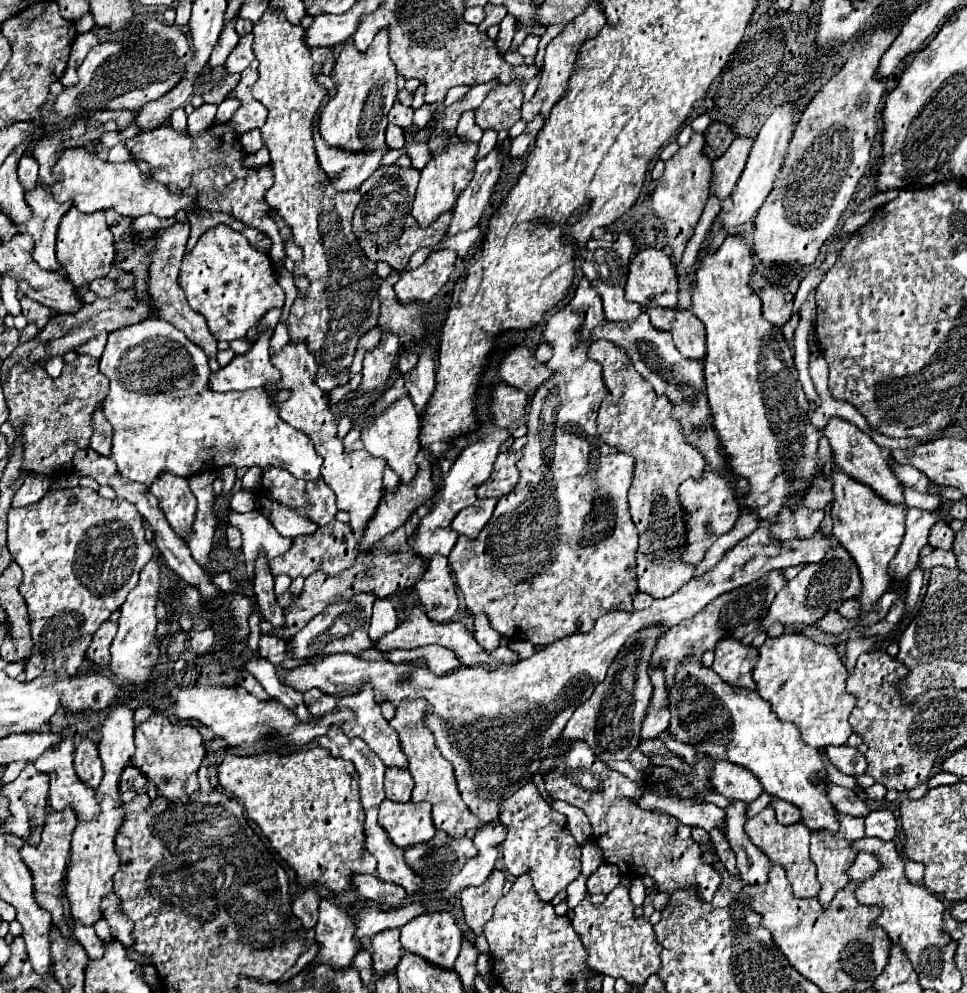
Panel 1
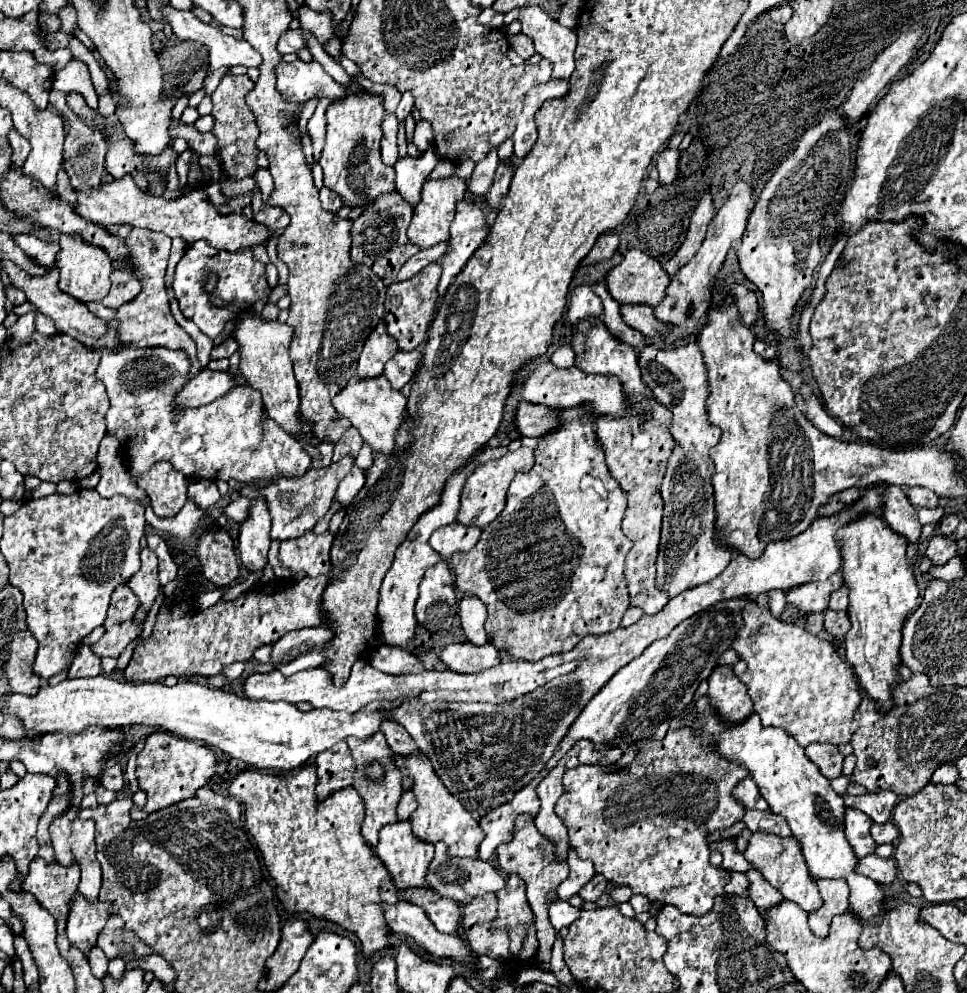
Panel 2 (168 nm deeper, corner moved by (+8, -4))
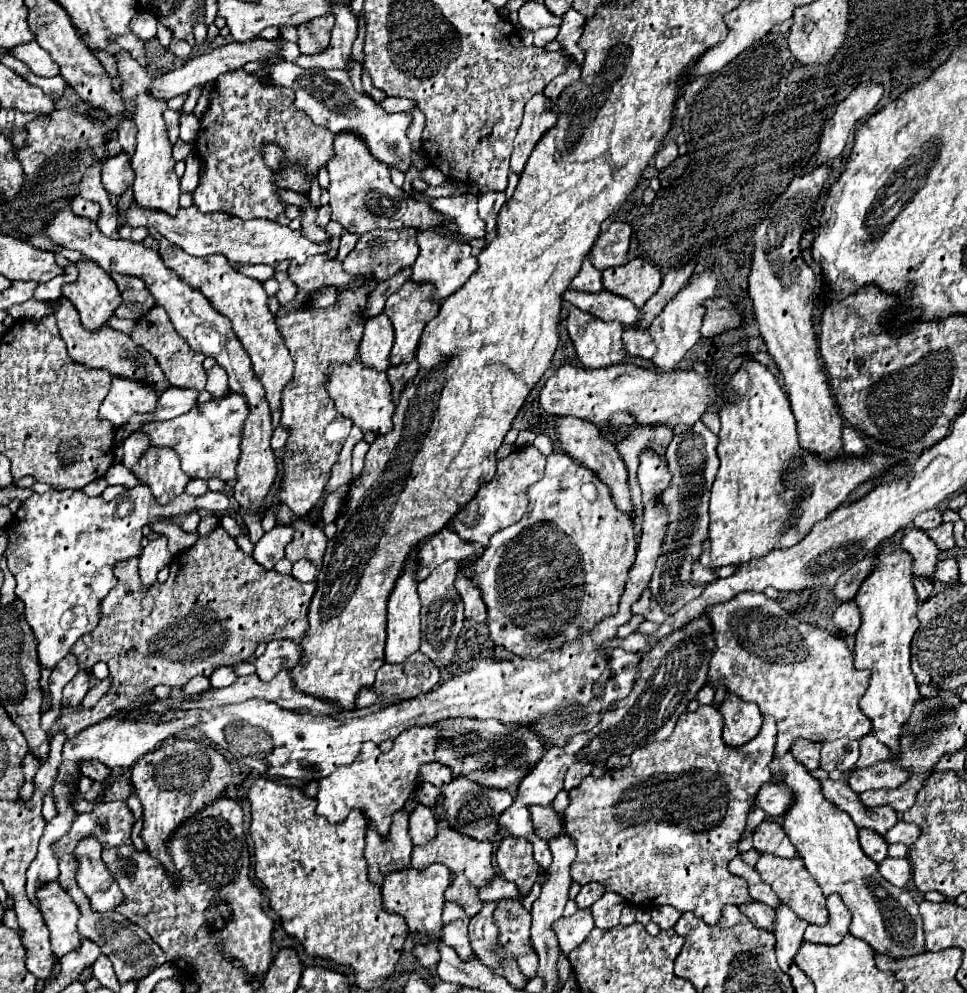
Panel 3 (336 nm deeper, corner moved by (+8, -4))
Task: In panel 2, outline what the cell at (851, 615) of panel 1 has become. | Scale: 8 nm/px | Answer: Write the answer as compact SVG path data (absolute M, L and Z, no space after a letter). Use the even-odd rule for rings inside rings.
M843 584L839 590L831 592L829 608L831 610L847 610L847 596L849 596L849 588Z

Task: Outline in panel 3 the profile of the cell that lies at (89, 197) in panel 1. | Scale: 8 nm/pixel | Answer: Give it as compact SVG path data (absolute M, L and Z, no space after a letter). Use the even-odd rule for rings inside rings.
M131 202L131 206L125 212L125 224L127 226L145 226L157 230L161 236L165 236L169 242L177 244L185 252L193 256L209 256L209 254L223 254L231 264L269 264L275 266L281 260L297 260L299 264L305 262L305 258L329 252L329 248L315 244L311 240L305 240L301 232L291 230L287 226L281 226L275 220L249 220L243 222L241 218L225 212L213 212L203 214L197 210L197 206L179 208L175 216L163 212L163 210L149 210L141 208L139 204Z

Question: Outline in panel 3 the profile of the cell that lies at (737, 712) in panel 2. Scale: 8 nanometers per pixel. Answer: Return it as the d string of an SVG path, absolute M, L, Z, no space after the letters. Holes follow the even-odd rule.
M725 692L725 700L721 702L721 706L717 710L721 712L721 716L725 720L723 740L729 746L741 746L741 744L749 742L751 738L757 736L757 732L763 724L759 706L749 704L731 692Z

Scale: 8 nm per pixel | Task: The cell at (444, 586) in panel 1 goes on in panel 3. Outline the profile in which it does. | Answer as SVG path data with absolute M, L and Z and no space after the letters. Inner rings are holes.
M447 560L437 566L425 580L419 582L419 598L421 598L421 652L429 656L437 668L447 666L453 660L455 642L463 628L463 604L455 590L455 576L457 576L457 562Z

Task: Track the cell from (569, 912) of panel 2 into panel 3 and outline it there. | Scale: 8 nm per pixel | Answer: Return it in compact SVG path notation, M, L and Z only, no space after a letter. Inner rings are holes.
M577 910L573 916L563 916L557 922L553 922L553 932L559 938L559 946L563 950L563 954L567 956L573 948L577 948L577 944L581 944L589 930L593 928L593 918L591 918L591 910Z

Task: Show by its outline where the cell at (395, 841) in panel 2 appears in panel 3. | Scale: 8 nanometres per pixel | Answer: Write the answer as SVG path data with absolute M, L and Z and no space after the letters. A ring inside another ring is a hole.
M429 864L421 870L409 866L409 868L401 868L401 870L391 870L385 874L385 882L383 882L383 900L385 906L397 914L401 914L409 926L411 932L423 932L431 936L431 944L427 948L415 944L415 956L419 958L421 966L429 968L431 972L435 972L437 960L439 960L439 952L437 952L437 940L441 940L441 910L443 910L443 894L449 886L449 868L445 868L443 864Z

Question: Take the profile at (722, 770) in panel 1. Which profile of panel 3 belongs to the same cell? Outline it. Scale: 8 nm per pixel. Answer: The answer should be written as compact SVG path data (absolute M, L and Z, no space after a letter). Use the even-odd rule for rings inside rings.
M767 782L759 788L757 796L755 796L755 804L765 810L765 814L769 818L781 816L781 812L785 810L785 804L789 804L789 792L785 792L785 788L781 788L779 784Z

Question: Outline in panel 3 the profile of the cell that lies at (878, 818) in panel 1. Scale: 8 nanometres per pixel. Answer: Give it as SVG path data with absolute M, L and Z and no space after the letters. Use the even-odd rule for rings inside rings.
M897 822L891 830L887 830L883 834L885 842L903 842L907 846L911 846L919 836L919 828L915 824L907 824L907 822Z

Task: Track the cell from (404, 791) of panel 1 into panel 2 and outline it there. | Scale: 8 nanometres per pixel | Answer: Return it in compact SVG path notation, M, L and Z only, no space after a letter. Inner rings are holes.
M403 792L401 802L399 802L399 806L397 806L399 820L409 820L409 818L411 818L411 812L415 812L415 808L417 808L417 800L415 800L413 792Z

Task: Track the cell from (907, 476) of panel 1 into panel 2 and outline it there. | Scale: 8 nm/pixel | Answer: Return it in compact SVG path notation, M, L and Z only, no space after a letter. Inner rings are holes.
M911 486L911 488L907 488L907 496L909 496L911 506L915 506L915 508L937 508L939 506L937 494L929 488Z

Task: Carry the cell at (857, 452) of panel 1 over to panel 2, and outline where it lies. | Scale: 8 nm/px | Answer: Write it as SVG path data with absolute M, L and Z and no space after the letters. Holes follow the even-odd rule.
M881 486L881 496L885 496L885 510L883 516L887 520L887 526L905 536L909 544L917 544L921 536L921 522L917 520L917 510L909 504L903 488L897 486Z

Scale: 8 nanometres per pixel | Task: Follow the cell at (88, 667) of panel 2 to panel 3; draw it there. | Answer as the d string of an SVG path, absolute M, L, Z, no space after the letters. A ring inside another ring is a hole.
M79 670L75 678L63 688L61 704L65 704L65 700L83 700L83 696L89 692L89 678L91 676L87 670Z

